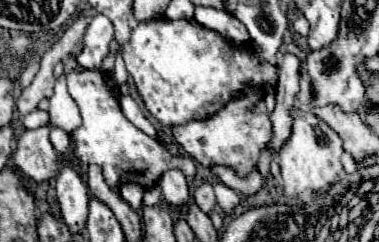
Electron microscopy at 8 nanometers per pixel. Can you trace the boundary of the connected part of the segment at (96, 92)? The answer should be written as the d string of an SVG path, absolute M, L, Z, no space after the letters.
M84 70L68 74L68 92L76 100L82 114L82 126L72 132L72 140L76 144L74 150L76 158L82 164L98 164L104 172L106 182L116 192L120 192L120 186L126 182L136 182L142 184L144 188L152 188L162 176L162 172L170 168L182 170L186 180L192 182L196 174L192 158L186 158L184 154L172 156L162 142L150 138L134 124L130 124L120 110L120 102L114 90L106 84L106 78L108 76L100 70Z

